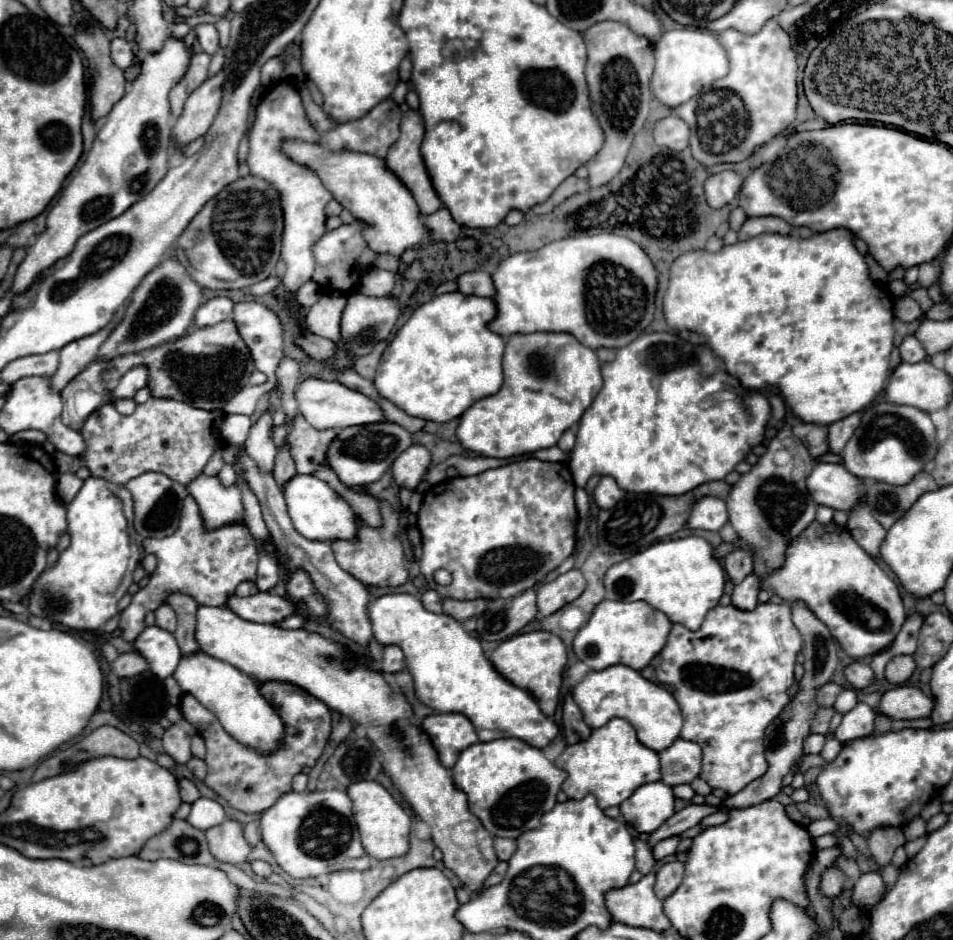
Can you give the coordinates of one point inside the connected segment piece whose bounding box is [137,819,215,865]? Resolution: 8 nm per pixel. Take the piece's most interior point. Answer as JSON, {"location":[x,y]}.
{"location":[182,842]}

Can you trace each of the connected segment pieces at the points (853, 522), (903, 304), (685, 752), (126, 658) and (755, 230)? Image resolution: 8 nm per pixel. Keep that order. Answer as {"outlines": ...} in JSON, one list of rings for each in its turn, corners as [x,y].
{"outlines":[[[[861,503],[855,511],[849,513],[847,529],[853,535],[853,539],[865,549],[865,553],[869,553],[873,559],[879,559],[881,541],[885,541],[887,531],[875,521],[865,503]]],[[[903,295],[897,303],[895,303],[895,309],[893,309],[895,317],[905,321],[905,323],[911,323],[915,319],[921,317],[921,309],[919,309],[919,303],[907,295]]],[[[677,739],[671,747],[659,753],[663,783],[675,787],[679,783],[691,783],[701,771],[701,747],[693,741]]],[[[135,649],[129,651],[129,653],[119,655],[117,661],[113,663],[113,673],[117,677],[135,677],[135,675],[147,671],[147,669],[149,669],[149,663]]],[[[751,217],[739,229],[739,241],[749,241],[761,233],[781,233],[789,235],[791,225],[779,217]]]]}

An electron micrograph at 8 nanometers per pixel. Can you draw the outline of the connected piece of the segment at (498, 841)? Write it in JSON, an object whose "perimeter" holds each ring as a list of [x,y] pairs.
{"perimeter":[[[495,837],[493,845],[495,845],[497,857],[511,857],[513,851],[515,851],[515,847],[517,847],[515,839],[501,839],[501,837]]]}

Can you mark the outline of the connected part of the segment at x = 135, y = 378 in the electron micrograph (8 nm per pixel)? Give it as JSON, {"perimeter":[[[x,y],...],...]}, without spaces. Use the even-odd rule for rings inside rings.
{"perimeter":[[[135,365],[133,369],[129,369],[121,377],[117,387],[113,389],[113,399],[133,397],[141,387],[147,385],[147,381],[149,381],[149,367],[147,365]]]}

